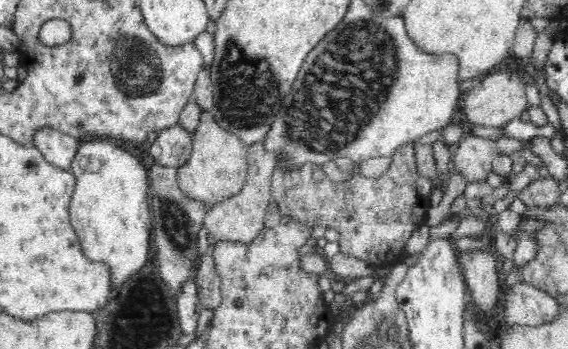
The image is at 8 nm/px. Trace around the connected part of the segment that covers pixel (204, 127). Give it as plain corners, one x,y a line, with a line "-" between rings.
212,112
201,113
197,127
191,131
192,147
183,165
176,168
178,188
187,197
201,200
207,208
222,198
239,193
245,183
248,160
244,144
235,134
223,129

